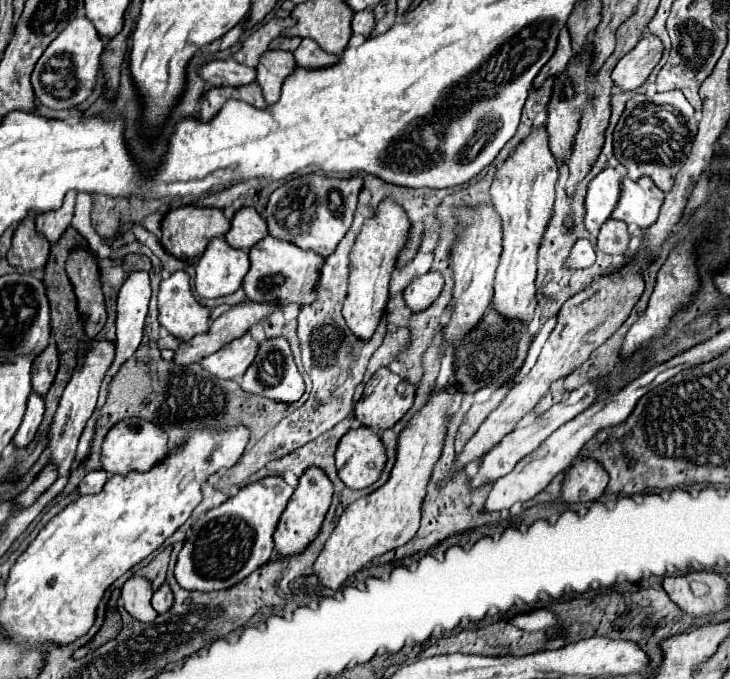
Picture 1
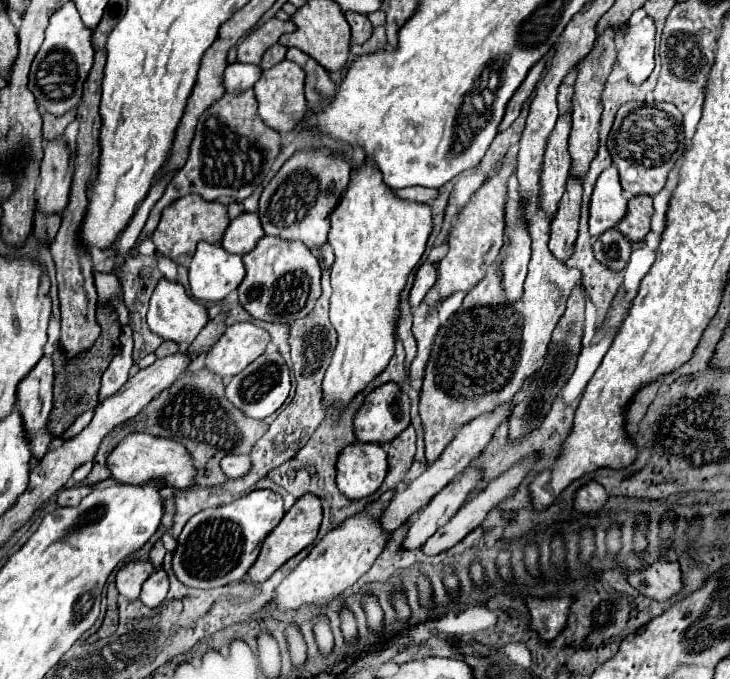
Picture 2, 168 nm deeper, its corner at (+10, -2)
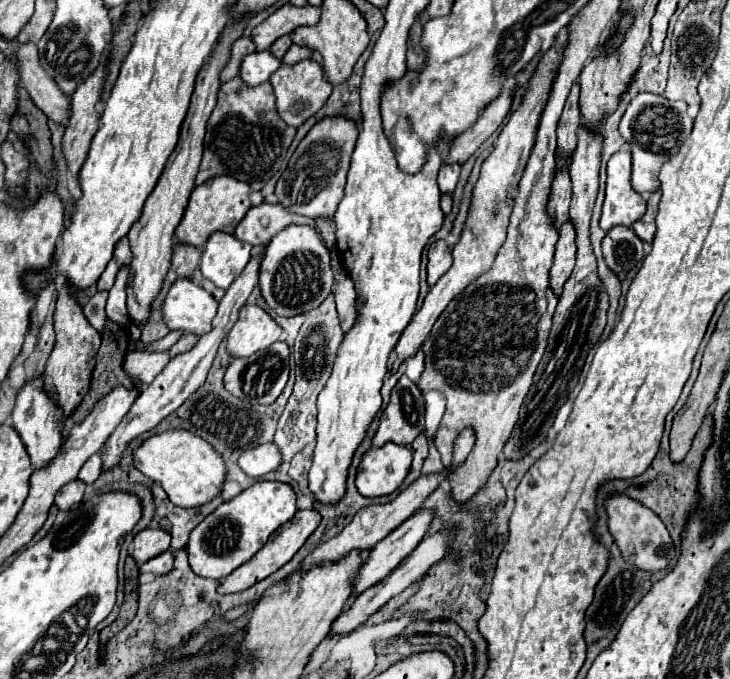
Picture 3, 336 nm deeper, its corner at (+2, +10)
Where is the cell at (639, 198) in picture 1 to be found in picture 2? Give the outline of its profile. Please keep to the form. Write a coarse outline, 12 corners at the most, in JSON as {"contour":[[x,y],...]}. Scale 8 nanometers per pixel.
{"contour":[[650,196],[628,200],[618,230],[628,242],[642,242],[654,214]]}

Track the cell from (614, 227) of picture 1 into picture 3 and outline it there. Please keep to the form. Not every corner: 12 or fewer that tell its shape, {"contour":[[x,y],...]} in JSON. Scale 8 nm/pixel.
{"contour":[[616,226],[602,240],[606,264],[618,276],[644,258],[632,228]]}

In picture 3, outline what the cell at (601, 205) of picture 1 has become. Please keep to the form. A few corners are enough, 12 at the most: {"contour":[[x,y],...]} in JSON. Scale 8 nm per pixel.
{"contour":[[630,146],[608,160],[604,232],[630,226],[646,200],[630,186]]}

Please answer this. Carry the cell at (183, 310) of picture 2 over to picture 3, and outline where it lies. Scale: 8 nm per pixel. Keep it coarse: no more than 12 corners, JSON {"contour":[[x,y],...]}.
{"contour":[[178,278],[162,304],[170,330],[212,330],[218,302]]}

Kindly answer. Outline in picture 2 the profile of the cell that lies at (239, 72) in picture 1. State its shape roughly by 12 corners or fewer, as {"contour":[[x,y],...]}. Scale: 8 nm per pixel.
{"contour":[[228,64],[228,94],[252,88],[262,70],[252,64]]}

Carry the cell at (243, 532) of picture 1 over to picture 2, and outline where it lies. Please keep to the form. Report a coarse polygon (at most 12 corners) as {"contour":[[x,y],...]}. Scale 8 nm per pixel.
{"contour":[[252,490],[192,516],[172,568],[192,588],[238,582],[284,516]]}

